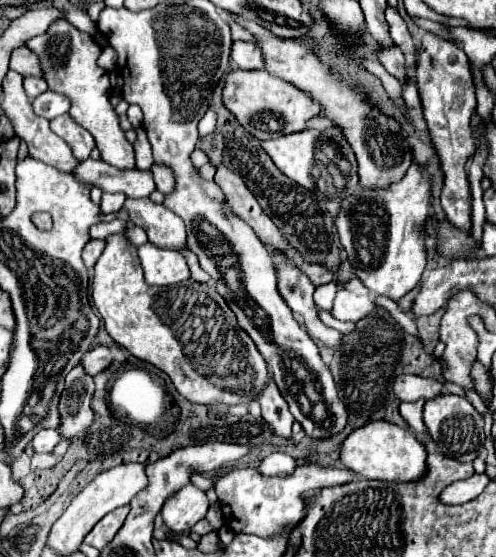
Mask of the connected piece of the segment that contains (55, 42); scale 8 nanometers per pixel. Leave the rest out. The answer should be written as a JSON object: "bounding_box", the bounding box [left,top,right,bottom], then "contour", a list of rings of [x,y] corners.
{"bounding_box":[28,20,134,170],"contour":[[[58,20],[54,24],[54,28],[48,28],[48,32],[44,36],[32,38],[28,42],[28,48],[32,48],[34,54],[40,58],[40,64],[44,70],[44,80],[48,82],[50,90],[66,94],[72,100],[70,116],[94,136],[96,148],[100,150],[102,160],[116,168],[122,168],[122,170],[134,168],[134,148],[126,140],[124,130],[118,124],[114,106],[108,102],[110,80],[108,80],[108,72],[96,64],[102,48],[94,42],[94,38],[90,34],[80,32],[78,28],[70,26],[66,20]]]}

